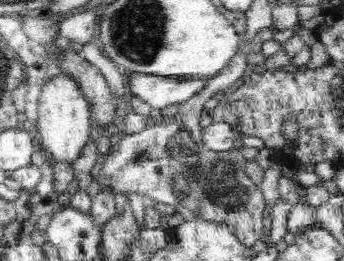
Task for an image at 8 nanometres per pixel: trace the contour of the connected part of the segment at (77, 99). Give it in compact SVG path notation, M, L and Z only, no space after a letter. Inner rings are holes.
M59 74L44 85L38 101L38 118L36 119L42 143L42 153L50 163L71 164L83 153L83 148L91 142L92 126L89 109L85 98L73 81Z

